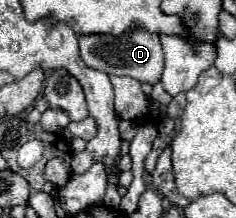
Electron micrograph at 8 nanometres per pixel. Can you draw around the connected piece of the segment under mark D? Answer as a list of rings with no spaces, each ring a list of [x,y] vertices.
[[[137,28],[137,32],[129,32],[129,36],[77,36],[79,50],[83,62],[89,68],[101,70],[105,74],[131,76],[141,84],[157,84],[163,72],[163,48],[159,36],[153,32],[145,32],[145,28]]]

